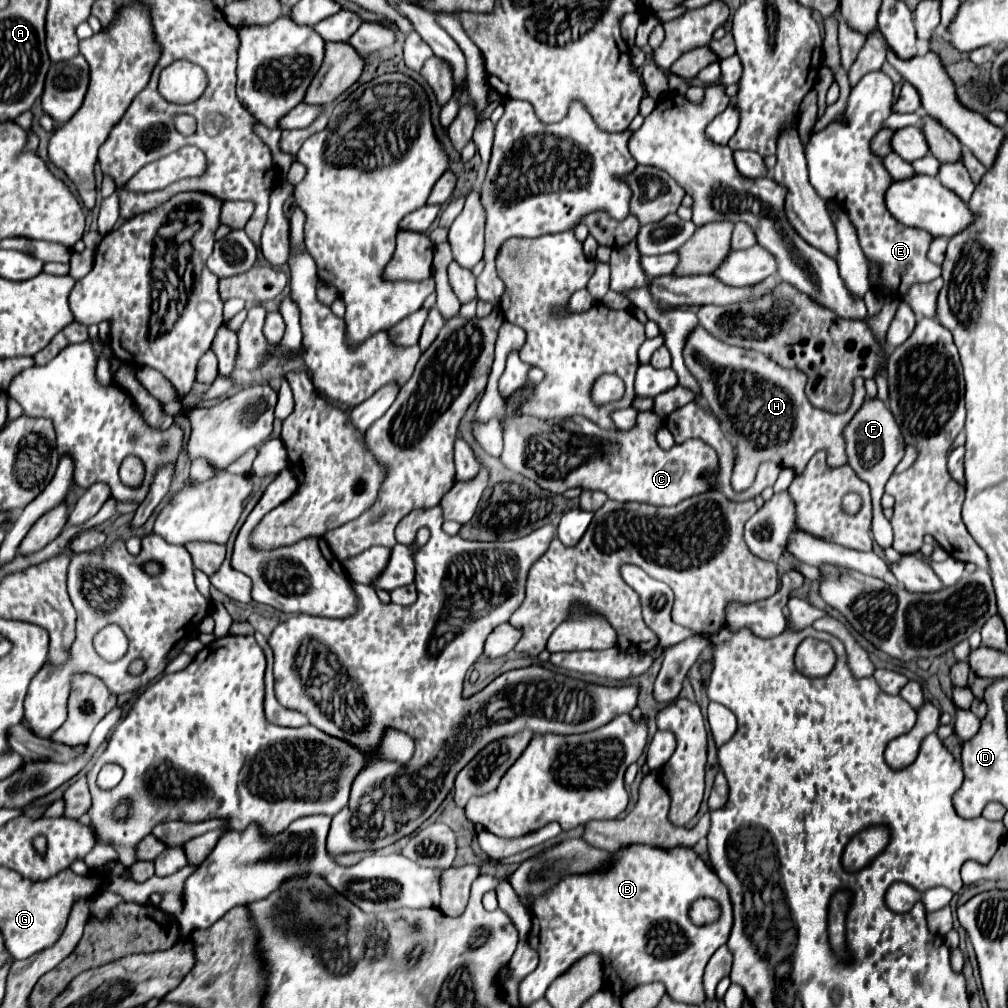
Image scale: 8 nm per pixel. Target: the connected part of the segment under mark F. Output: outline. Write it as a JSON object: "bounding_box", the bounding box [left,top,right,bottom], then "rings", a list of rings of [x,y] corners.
{"bounding_box":[844,398,904,548],"rings":[[[878,398],[874,400],[866,400],[860,408],[860,412],[852,418],[852,422],[848,424],[848,428],[844,430],[844,438],[846,438],[846,452],[848,452],[848,464],[854,468],[854,472],[870,484],[872,490],[872,502],[874,502],[874,518],[872,518],[872,536],[874,540],[882,546],[888,548],[892,546],[892,526],[890,522],[884,518],[882,514],[882,506],[880,506],[880,498],[884,494],[884,484],[888,482],[888,478],[892,476],[894,468],[898,466],[898,462],[904,458],[904,436],[900,426],[896,424],[892,412],[886,408],[886,404]]]}

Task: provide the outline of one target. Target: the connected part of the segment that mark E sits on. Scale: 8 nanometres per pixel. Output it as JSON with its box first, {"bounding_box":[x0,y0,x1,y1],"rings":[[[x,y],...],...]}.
{"bounding_box":[806,70,942,296],"rings":[[[882,70],[876,72],[876,78],[864,78],[862,84],[864,96],[848,96],[842,120],[830,122],[822,132],[812,134],[806,146],[810,184],[824,200],[842,204],[846,208],[852,224],[858,228],[860,246],[866,258],[870,262],[882,264],[884,286],[892,294],[904,296],[904,292],[908,292],[912,284],[938,278],[942,268],[934,266],[926,258],[932,236],[924,230],[902,226],[888,214],[884,204],[884,192],[894,180],[884,170],[882,158],[870,152],[870,140],[890,116],[894,84]]]}

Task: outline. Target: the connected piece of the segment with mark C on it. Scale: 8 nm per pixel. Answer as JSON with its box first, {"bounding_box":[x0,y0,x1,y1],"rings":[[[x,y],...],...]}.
{"bounding_box":[500,412,718,506],"rings":[[[638,412],[636,424],[630,430],[604,430],[604,428],[596,426],[592,420],[588,420],[584,416],[572,416],[572,418],[564,418],[564,420],[542,420],[542,418],[536,418],[536,416],[520,416],[516,420],[508,420],[506,426],[504,426],[504,450],[502,450],[500,460],[512,472],[518,472],[518,474],[534,480],[540,488],[544,488],[548,492],[554,492],[554,494],[564,494],[570,488],[582,488],[582,490],[602,490],[610,500],[618,500],[618,502],[646,502],[646,504],[652,504],[652,506],[676,506],[678,502],[682,502],[682,500],[686,500],[690,496],[696,496],[696,494],[702,494],[706,490],[712,490],[702,474],[704,472],[714,472],[718,468],[716,450],[712,446],[704,444],[702,440],[686,440],[682,446],[674,446],[670,450],[662,450],[656,444],[656,426],[650,426],[650,414],[654,414],[654,412]]]}

